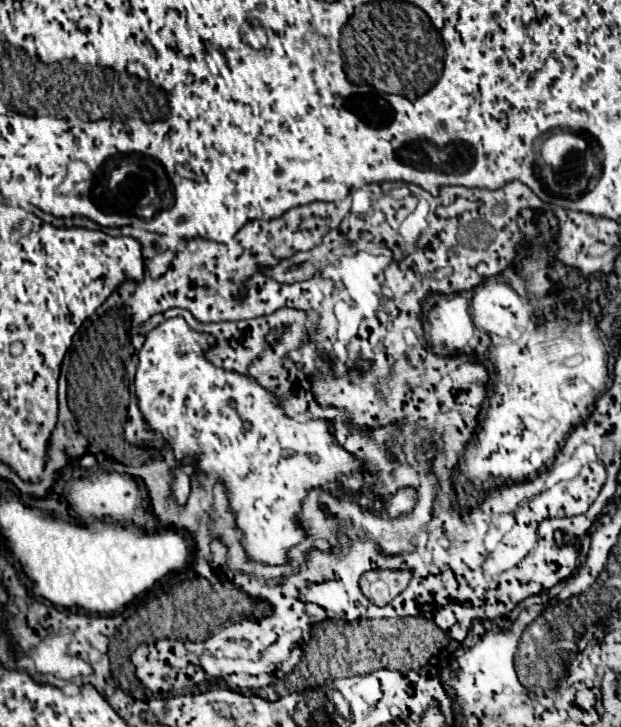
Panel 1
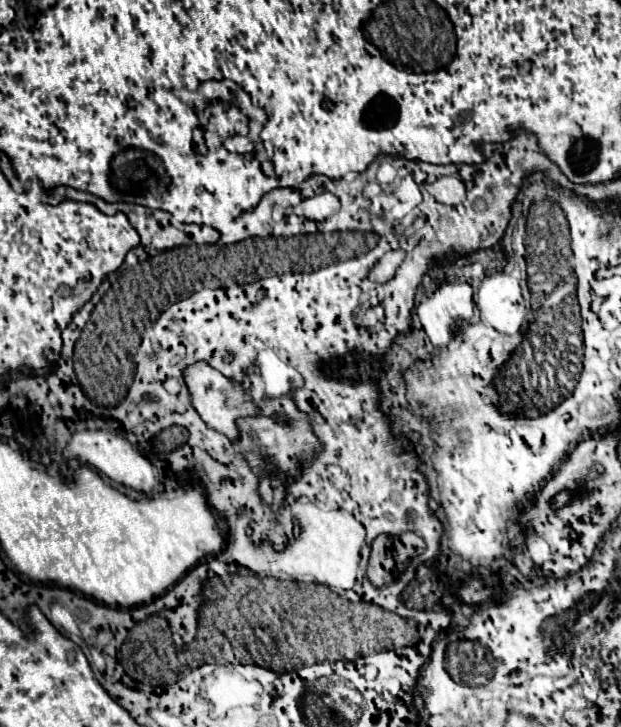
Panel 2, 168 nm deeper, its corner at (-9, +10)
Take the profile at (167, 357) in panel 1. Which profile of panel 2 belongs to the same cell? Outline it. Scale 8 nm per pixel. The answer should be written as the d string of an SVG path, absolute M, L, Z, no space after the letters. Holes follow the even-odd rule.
M205 362L189 366L185 370L185 382L189 386L193 406L197 408L203 422L215 428L217 432L225 434L229 440L239 438L239 430L235 426L235 420L239 416L255 416L259 412L253 402L245 402L239 408L227 408L223 404L221 388L235 384Z

